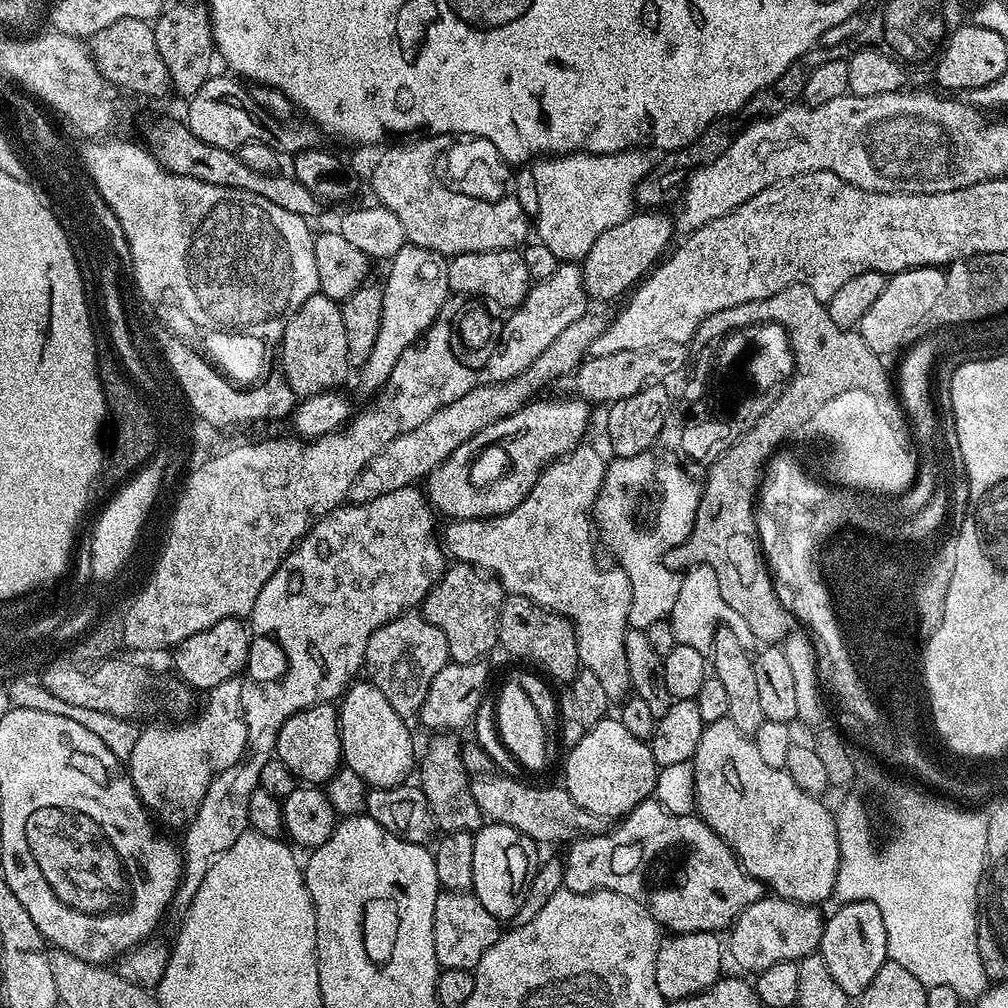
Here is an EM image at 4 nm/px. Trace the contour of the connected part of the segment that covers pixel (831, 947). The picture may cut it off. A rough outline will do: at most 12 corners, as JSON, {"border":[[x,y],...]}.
{"border":[[869,900],[825,919],[818,955],[850,998],[889,963]]}

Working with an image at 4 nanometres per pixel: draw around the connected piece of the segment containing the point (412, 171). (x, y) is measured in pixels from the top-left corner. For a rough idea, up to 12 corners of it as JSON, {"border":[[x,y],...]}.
{"border":[[451,135],[390,149],[373,197],[409,244],[442,257],[519,249],[521,204],[488,208],[436,188]]}

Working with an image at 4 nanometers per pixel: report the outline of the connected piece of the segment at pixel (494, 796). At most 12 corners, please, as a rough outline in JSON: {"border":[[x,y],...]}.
{"border":[[477,776],[485,817],[538,844],[601,836],[611,817],[562,786]]}

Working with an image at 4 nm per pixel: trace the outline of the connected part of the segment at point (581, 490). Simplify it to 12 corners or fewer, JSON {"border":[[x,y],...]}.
{"border":[[581,446],[442,547],[576,625],[609,702],[632,692],[632,583],[596,561],[606,460]]}

